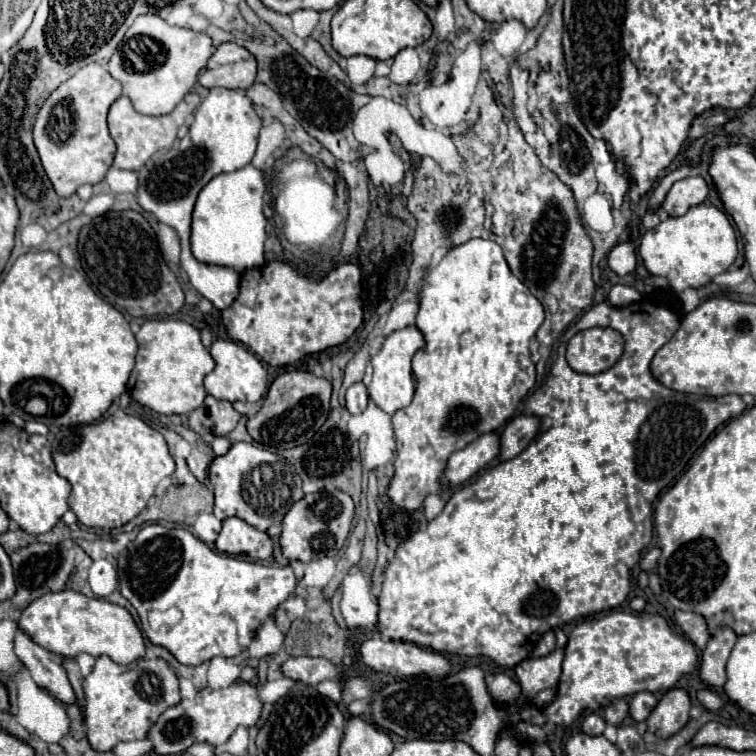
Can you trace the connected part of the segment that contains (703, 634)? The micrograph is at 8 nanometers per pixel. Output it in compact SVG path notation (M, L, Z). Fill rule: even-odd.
M677 610L675 612L675 620L677 624L683 628L683 632L689 636L689 640L699 648L703 650L707 640L709 640L709 630L707 630L707 622L701 614L697 612L683 612L683 610Z

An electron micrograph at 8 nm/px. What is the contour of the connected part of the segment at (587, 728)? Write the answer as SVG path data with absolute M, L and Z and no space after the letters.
M589 714L585 720L583 720L583 732L589 734L589 736L599 736L603 734L605 730L605 720L599 716L599 714Z

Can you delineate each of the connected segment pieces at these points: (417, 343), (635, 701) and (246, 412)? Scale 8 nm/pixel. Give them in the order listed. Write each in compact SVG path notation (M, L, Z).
M409 326L409 328L395 330L393 334L389 334L389 338L381 346L381 352L371 358L373 380L367 388L367 394L389 416L393 416L397 410L409 406L411 400L413 400L415 376L413 376L413 370L411 370L411 358L419 348L423 348L423 344L425 344L423 334L415 326Z
M639 692L629 702L629 714L633 716L633 720L641 722L641 720L647 720L647 716L651 714L651 710L655 706L657 706L655 694L651 694L651 692Z
M233 402L233 408L235 408L239 414L243 414L243 416L253 416L253 414L259 412L261 402L255 402L255 404L251 404L251 402Z

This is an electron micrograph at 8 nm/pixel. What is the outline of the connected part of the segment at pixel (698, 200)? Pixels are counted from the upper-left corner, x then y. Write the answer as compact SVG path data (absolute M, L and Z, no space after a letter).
M689 176L683 178L679 182L673 184L673 188L669 190L665 202L663 202L663 210L669 216L683 216L683 212L687 212L687 208L695 206L695 204L703 204L709 196L709 186L701 176Z

